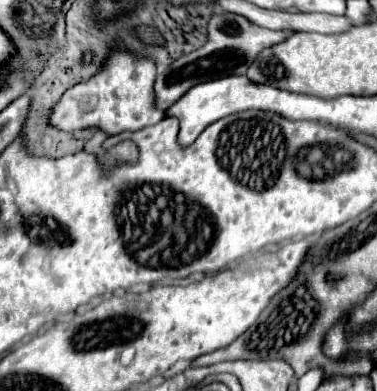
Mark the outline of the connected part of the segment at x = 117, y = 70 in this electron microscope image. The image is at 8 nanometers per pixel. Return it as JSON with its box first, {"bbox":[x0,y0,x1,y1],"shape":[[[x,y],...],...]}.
{"bbox":[50,49,166,135],"shape":[[[126,49],[110,51],[96,75],[70,87],[62,99],[50,111],[50,123],[60,131],[78,131],[86,127],[98,127],[108,135],[122,131],[138,131],[146,125],[156,125],[166,115],[154,105],[154,79],[156,65],[150,57],[134,55]]]}

